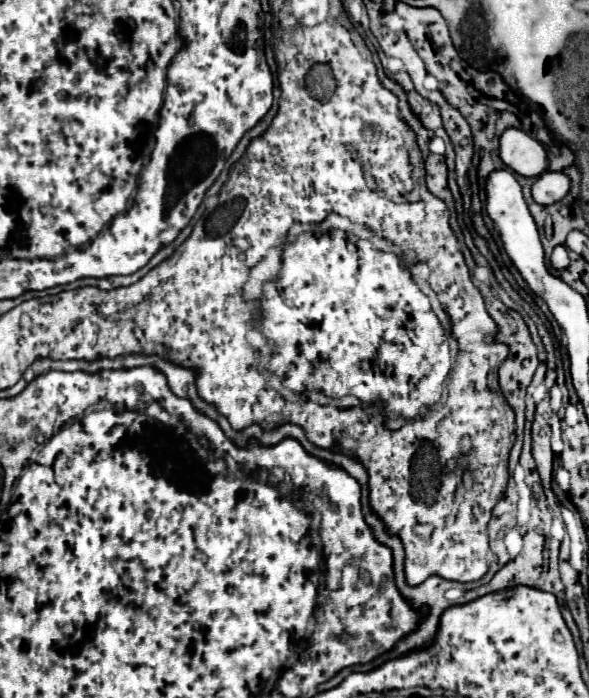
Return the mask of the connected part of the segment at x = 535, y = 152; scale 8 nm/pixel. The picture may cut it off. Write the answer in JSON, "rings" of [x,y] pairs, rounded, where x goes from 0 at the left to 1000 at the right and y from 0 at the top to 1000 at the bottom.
{"rings":[[[859,185],[849,196],[849,228],[890,254],[913,254],[927,245],[927,216],[883,185]]]}

